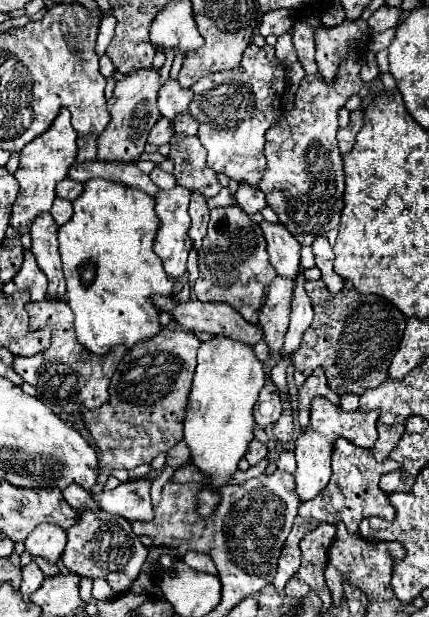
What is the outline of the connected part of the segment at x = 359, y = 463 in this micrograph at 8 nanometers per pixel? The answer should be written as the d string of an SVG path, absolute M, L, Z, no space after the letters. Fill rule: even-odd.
M338 437L334 441L334 451L332 451L332 477L330 483L324 487L324 491L320 491L320 495L316 495L310 501L304 501L300 505L300 511L294 519L292 531L284 543L284 551L278 559L278 573L274 579L274 587L276 591L280 591L280 595L284 595L284 585L286 581L296 573L296 553L298 553L298 541L312 529L316 529L320 523L332 523L336 525L338 521L344 521L348 531L356 531L360 521L366 517L384 517L386 521L392 521L396 515L396 509L392 507L388 495L378 487L378 481L384 473L392 471L400 467L396 461L386 459L384 463L378 463L372 457L372 449L362 449L356 447L354 443L350 443L344 437Z

